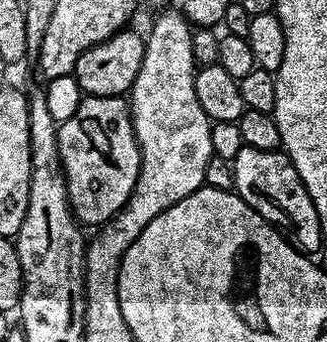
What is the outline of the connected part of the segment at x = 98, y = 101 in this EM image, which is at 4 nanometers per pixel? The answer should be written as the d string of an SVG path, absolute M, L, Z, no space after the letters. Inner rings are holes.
M83 96L72 119L58 125L58 164L66 179L70 208L83 226L101 227L126 206L140 171L140 151L125 96Z

